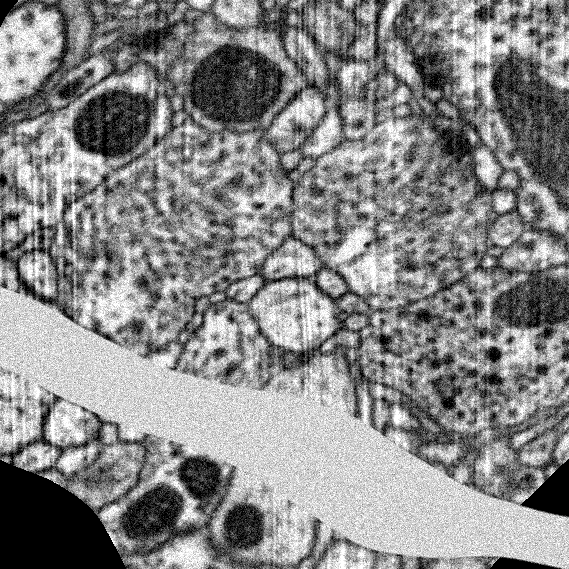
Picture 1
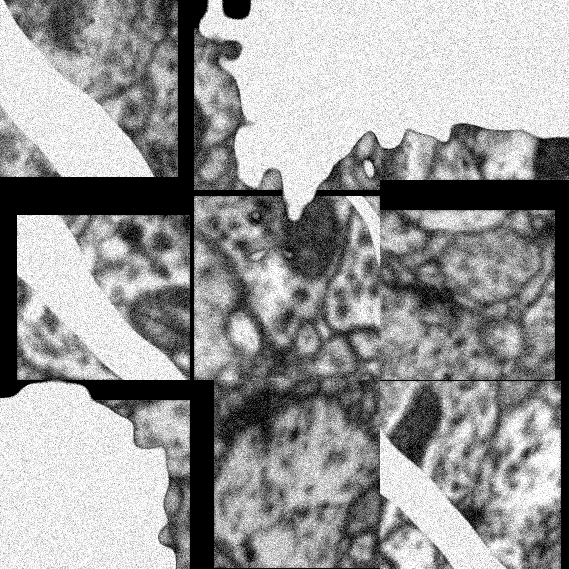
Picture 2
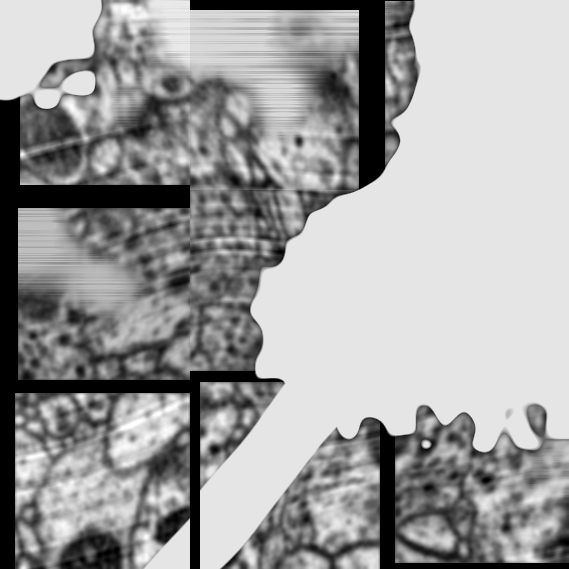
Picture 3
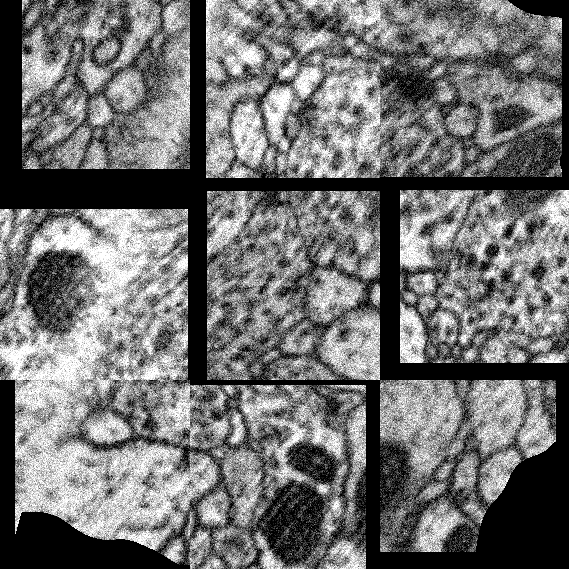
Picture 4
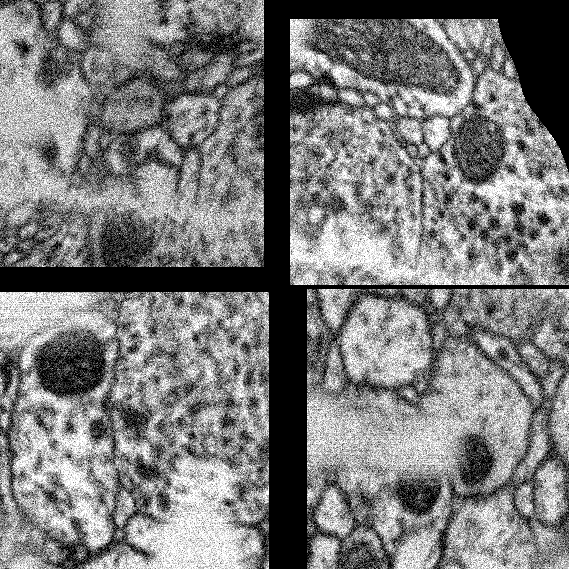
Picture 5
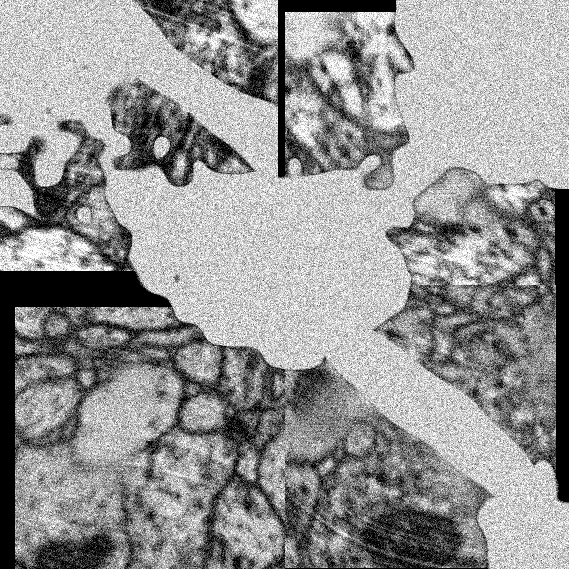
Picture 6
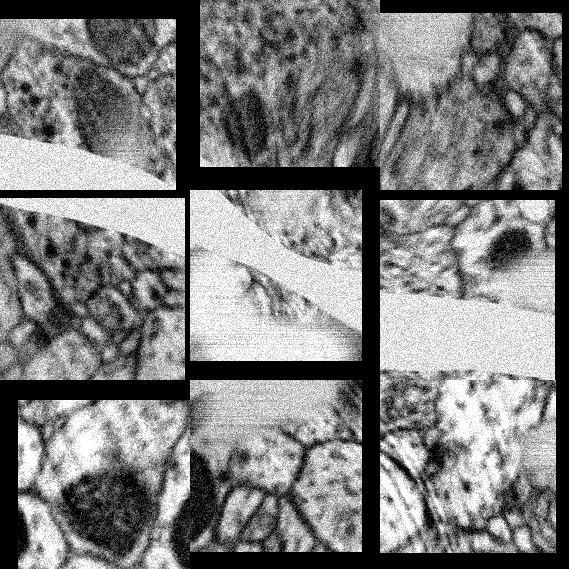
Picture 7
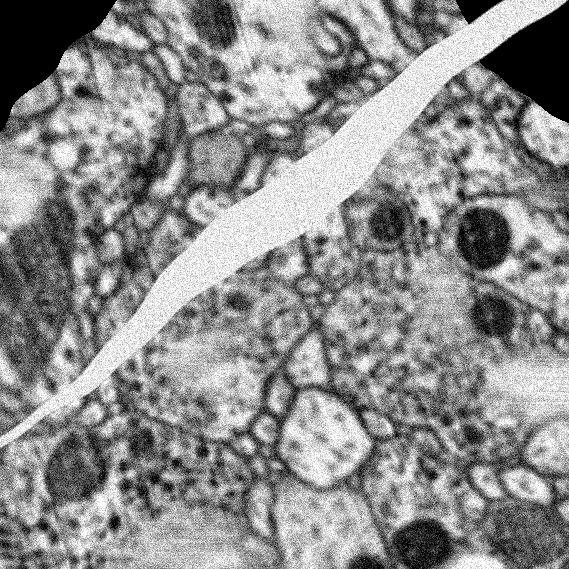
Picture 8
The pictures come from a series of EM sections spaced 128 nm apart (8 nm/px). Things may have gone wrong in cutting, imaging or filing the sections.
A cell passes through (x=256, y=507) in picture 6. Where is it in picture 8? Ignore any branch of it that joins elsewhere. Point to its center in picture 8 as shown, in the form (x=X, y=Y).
(x=551, y=451)

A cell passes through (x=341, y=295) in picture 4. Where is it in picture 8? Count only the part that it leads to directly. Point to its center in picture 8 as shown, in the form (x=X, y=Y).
(x=305, y=367)

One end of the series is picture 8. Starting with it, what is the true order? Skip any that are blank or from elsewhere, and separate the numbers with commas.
8, 5, 1, 4, 3, 7, 2, 6

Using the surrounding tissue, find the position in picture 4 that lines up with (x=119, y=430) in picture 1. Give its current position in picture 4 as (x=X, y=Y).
(x=218, y=451)

